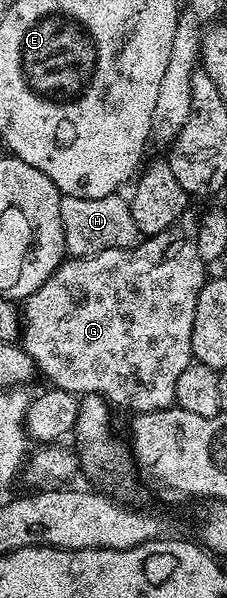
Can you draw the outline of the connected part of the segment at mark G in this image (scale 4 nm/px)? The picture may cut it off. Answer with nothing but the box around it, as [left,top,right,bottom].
[19,215,207,414]

